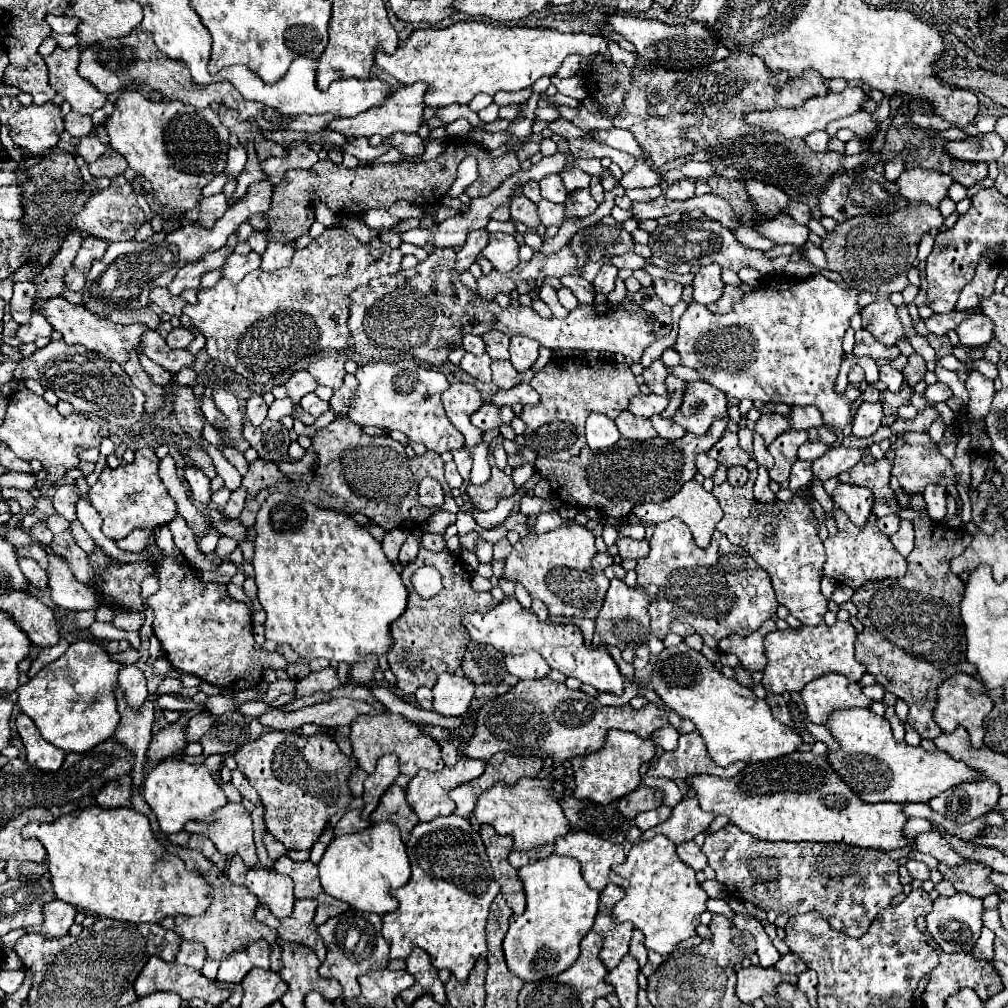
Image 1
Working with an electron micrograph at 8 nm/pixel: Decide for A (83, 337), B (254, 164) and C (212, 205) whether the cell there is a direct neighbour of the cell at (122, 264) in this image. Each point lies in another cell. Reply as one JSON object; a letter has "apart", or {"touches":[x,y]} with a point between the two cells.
{"A":{"touches":[93,311]},"B":{"touches":[247,189]},"C":{"touches":[215,221]}}

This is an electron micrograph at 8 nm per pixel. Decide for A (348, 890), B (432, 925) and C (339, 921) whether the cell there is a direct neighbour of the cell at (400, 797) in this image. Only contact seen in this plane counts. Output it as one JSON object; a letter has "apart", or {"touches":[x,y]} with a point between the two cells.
{"A":{"touches":[394,825]},"B":{"touches":[411,831]},"C":"apart"}

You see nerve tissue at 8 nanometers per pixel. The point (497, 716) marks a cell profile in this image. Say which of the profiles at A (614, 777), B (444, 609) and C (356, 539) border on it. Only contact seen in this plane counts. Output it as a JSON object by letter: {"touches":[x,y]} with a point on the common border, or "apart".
{"A":{"touches":[605,737]},"B":"apart","C":"apart"}

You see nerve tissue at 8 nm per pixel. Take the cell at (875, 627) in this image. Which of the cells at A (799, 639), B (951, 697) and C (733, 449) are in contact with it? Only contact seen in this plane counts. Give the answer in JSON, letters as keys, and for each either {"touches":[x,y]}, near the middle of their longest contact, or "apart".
{"A":{"touches":[855,657]},"B":{"touches":[937,696]},"C":"apart"}

